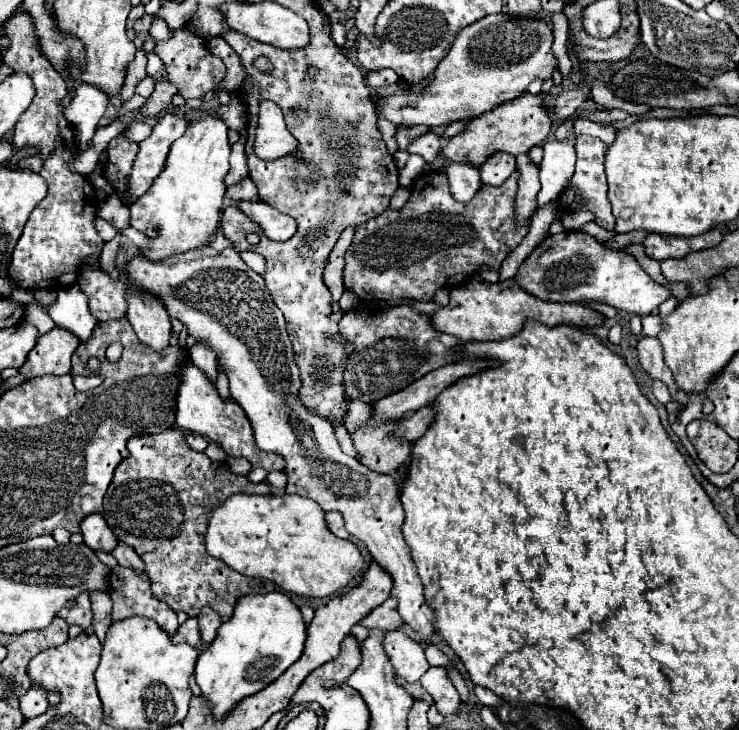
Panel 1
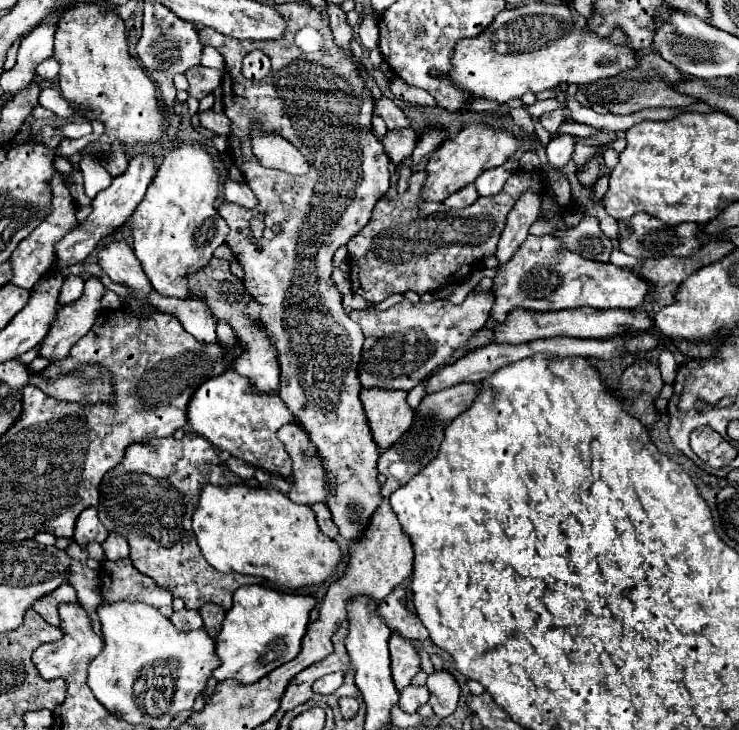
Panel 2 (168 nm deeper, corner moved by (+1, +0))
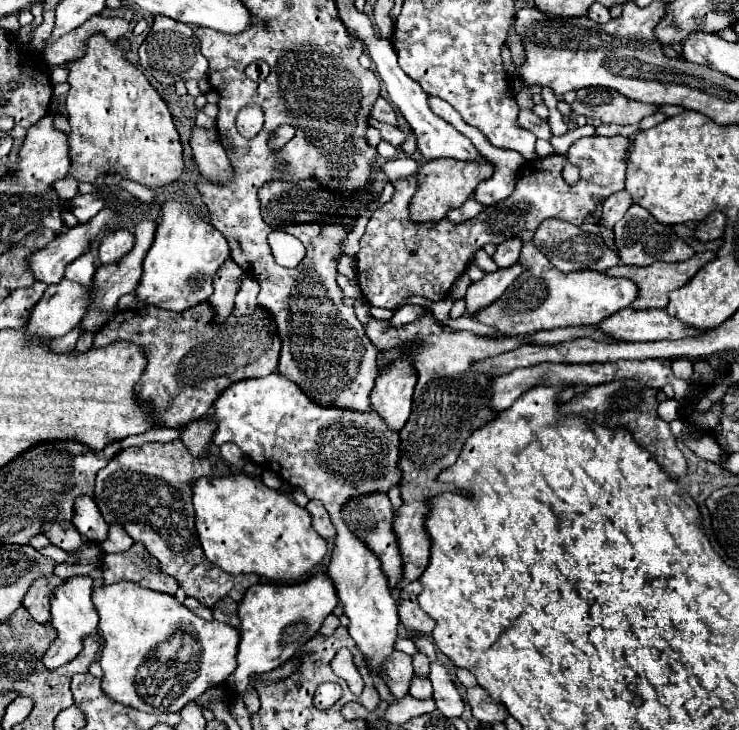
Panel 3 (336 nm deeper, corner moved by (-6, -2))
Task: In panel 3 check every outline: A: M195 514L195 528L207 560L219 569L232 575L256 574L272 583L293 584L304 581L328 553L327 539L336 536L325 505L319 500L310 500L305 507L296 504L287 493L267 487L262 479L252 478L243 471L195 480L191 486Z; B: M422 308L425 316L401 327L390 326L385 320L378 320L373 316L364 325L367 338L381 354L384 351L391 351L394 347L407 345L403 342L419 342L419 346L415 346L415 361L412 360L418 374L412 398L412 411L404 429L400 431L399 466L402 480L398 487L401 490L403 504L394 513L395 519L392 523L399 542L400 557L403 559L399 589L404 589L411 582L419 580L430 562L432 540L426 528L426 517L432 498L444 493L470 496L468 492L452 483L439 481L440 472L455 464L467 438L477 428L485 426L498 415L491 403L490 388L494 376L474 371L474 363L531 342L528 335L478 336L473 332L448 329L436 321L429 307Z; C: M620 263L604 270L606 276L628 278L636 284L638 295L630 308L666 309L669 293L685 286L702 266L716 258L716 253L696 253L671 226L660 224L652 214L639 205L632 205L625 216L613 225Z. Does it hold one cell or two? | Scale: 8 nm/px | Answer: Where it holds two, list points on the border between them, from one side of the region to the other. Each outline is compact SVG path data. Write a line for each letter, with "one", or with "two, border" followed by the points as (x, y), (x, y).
A: two, border (304, 507), (310, 516), (311, 527), (326, 541)
B: one
C: two, border (695, 253), (682, 261), (667, 262), (658, 260), (643, 266), (620, 263)

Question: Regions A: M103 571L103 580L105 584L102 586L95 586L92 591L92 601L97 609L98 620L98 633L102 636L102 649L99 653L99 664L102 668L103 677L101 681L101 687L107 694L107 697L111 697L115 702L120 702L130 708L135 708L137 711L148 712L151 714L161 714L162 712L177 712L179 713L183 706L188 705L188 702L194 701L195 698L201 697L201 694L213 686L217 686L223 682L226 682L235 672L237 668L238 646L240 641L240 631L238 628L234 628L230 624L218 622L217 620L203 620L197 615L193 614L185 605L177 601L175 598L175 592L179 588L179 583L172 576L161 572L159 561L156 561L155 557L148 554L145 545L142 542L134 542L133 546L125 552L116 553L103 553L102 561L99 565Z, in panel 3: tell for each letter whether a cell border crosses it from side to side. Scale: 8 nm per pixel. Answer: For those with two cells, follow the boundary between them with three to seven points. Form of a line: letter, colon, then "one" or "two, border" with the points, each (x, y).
A: two, border (104, 584), (131, 580), (144, 587), (174, 595)

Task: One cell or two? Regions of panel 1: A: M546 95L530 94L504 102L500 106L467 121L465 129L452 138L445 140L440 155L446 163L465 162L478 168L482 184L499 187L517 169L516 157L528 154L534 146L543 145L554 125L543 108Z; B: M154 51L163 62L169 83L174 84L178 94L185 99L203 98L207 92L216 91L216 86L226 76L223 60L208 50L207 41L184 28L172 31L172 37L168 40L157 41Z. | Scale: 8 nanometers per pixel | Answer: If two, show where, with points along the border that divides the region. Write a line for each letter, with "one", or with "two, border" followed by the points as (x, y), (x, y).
A: two, border (515, 157), (505, 151), (496, 151), (479, 168)
B: one

